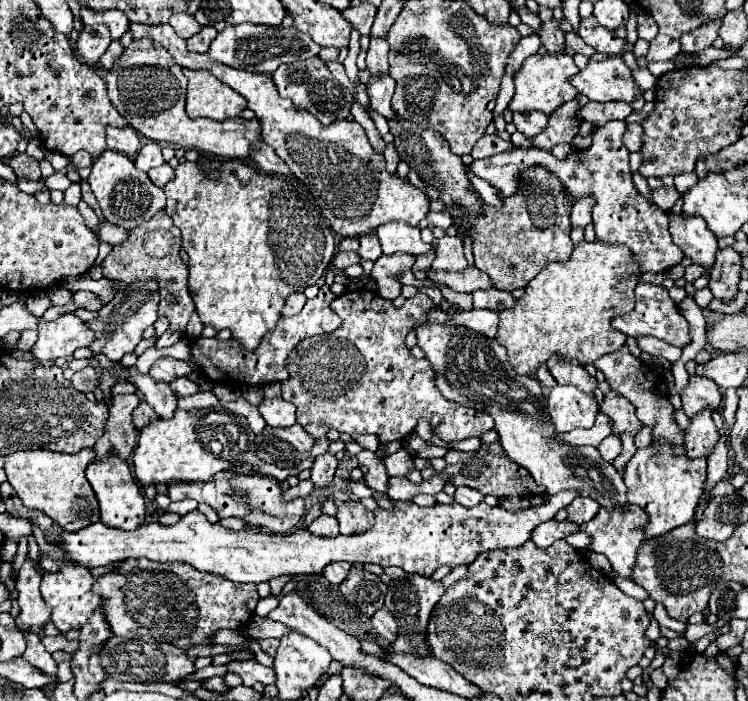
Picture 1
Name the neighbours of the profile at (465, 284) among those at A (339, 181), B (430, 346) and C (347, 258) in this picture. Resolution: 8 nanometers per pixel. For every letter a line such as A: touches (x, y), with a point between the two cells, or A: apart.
A: apart
B: apart
C: apart

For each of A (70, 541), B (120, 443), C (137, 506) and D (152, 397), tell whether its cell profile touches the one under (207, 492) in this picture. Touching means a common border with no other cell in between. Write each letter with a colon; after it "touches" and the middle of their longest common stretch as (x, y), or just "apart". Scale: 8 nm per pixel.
A: touches (272, 532)
B: apart
C: apart
D: apart

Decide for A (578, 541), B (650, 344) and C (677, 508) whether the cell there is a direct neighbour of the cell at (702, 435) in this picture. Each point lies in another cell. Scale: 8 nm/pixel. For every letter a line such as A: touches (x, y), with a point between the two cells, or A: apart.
A: apart
B: apart
C: touches (694, 457)

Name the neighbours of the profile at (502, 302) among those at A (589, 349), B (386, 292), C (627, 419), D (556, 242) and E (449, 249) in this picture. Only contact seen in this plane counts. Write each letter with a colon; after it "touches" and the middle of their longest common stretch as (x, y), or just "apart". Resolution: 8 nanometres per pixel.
A: touches (508, 308)
B: apart
C: apart
D: touches (501, 289)
E: apart

